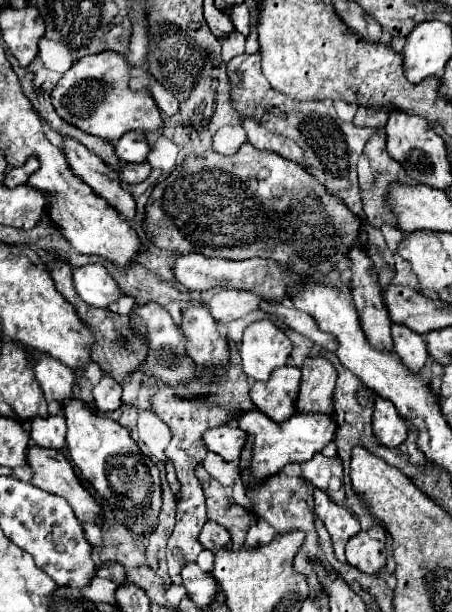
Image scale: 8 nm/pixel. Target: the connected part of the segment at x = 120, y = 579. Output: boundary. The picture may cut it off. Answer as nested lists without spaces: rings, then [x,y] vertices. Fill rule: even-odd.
[[[103,563],[101,569],[97,571],[97,575],[99,577],[107,577],[107,579],[111,579],[117,585],[119,583],[127,583],[127,573],[125,573],[123,565],[119,565],[119,563]]]

